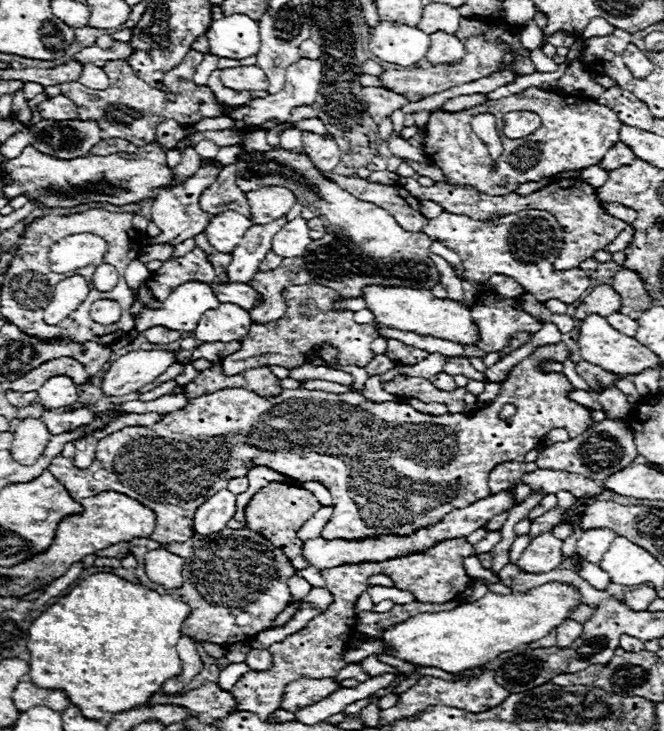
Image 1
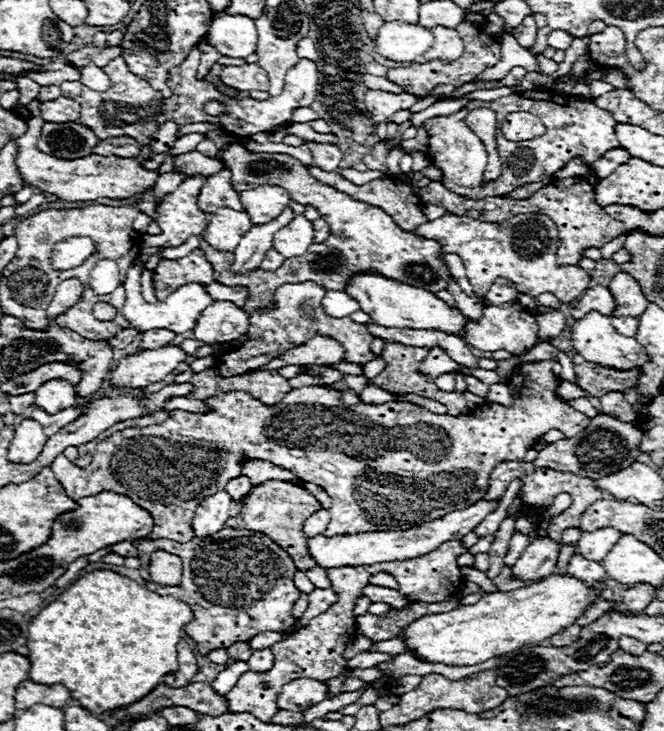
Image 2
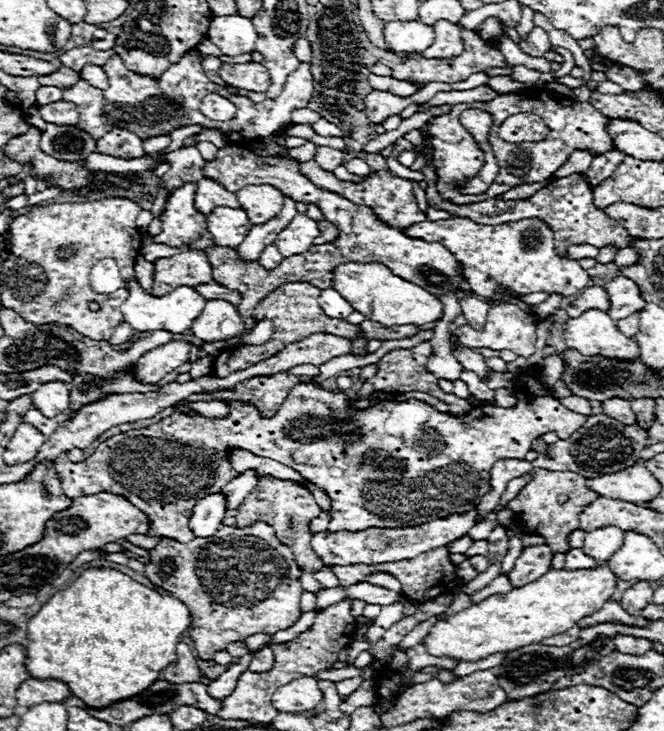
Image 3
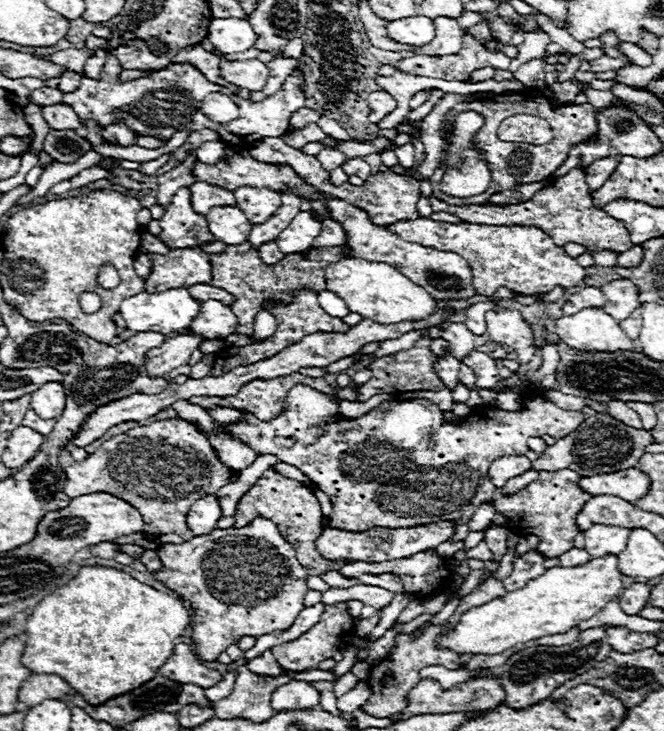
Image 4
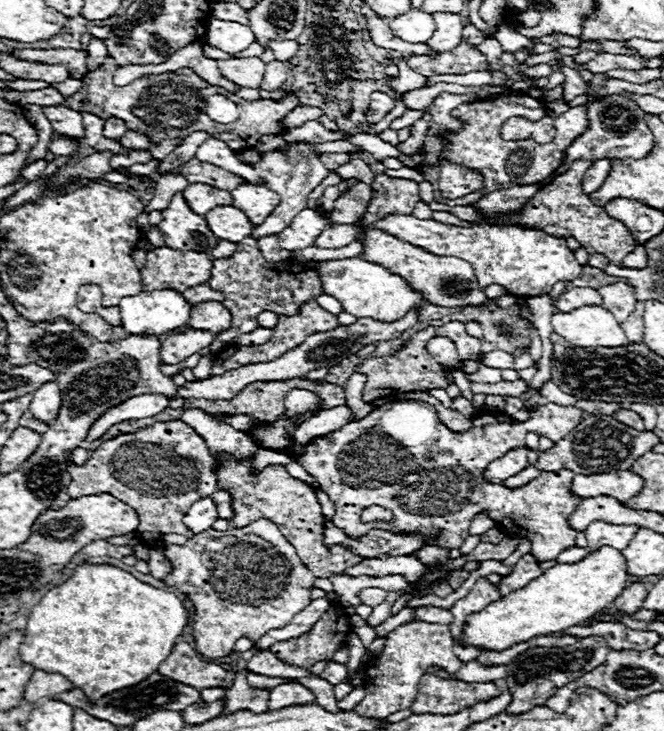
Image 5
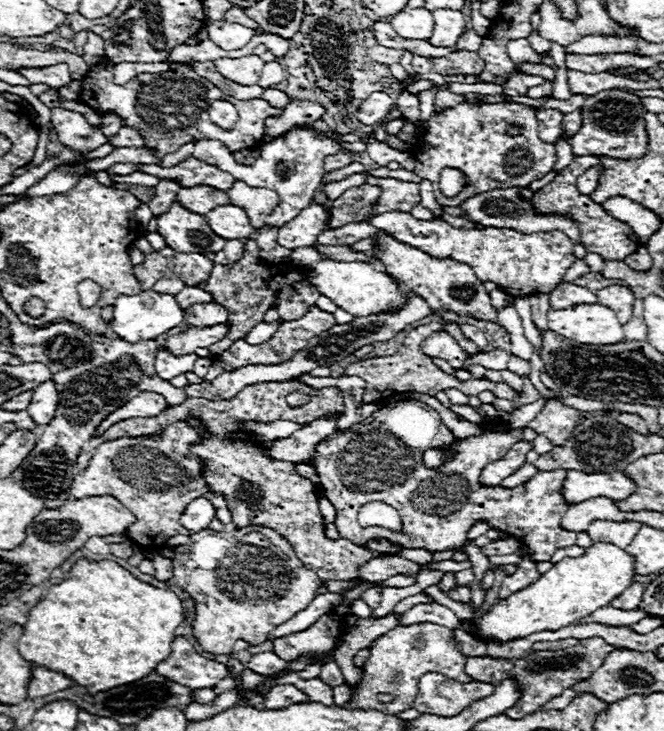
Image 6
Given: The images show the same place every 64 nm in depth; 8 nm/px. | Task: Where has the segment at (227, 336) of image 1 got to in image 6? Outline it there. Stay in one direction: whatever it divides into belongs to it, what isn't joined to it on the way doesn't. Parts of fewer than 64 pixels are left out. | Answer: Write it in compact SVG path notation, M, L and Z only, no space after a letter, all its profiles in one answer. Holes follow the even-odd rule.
M206 302L206 304L194 304L186 308L186 324L190 326L212 326L228 320L228 312L224 306L216 302Z

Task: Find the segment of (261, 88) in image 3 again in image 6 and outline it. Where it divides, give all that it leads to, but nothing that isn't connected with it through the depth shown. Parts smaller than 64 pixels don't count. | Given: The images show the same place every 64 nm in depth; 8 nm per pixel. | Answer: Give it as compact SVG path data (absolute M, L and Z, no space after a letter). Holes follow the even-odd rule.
M242 56L242 58L220 58L214 62L218 72L236 84L258 84L264 62L260 56Z

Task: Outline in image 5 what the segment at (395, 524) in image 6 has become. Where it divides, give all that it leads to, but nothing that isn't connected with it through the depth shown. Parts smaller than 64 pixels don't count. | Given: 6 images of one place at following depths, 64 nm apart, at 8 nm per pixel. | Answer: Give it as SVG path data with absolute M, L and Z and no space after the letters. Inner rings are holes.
M368 506L364 512L362 512L362 522L374 522L374 520L392 520L394 514L386 508L380 508L380 506Z

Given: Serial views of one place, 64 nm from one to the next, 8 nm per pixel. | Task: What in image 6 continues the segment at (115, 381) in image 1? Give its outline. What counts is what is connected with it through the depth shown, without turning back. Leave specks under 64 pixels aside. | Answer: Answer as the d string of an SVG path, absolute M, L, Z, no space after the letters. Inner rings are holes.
M228 322L224 324L214 324L214 326L204 326L204 328L188 328L182 334L176 336L168 336L164 340L164 346L170 348L170 352L174 354L184 354L184 352L194 352L196 348L208 348L214 342L226 338L228 334Z

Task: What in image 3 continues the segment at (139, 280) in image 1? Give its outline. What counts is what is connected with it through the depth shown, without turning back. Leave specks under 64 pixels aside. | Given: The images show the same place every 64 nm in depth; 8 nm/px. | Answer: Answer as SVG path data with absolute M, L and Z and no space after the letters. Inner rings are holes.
M130 282L128 288L130 288L130 296L122 304L122 316L124 316L124 322L128 322L136 332L166 330L172 334L180 334L192 326L192 322L198 318L198 314L206 304L206 300L198 296L198 292L194 292L194 288L190 286L180 286L162 298L146 294L138 282Z

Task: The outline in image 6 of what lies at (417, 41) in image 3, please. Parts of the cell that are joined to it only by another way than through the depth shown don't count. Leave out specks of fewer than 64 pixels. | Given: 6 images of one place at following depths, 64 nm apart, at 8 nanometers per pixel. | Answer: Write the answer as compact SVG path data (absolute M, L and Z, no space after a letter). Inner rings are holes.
M414 8L414 10L402 10L390 20L396 34L410 40L428 40L434 30L434 18L432 12L426 8Z

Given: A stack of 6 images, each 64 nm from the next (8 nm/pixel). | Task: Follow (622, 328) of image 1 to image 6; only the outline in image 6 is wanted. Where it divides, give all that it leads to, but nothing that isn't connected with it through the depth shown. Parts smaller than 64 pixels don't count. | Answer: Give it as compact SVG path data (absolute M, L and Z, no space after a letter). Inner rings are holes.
M636 298L634 304L632 304L632 318L628 324L624 324L624 332L626 332L626 338L628 340L646 340L646 334L648 334L648 328L646 328L646 322L644 322L644 306L642 306L642 300Z

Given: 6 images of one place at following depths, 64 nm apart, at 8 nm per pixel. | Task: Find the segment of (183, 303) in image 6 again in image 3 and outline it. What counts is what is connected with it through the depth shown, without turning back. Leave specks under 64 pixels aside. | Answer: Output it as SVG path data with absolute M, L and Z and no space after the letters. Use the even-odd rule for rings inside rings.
M198 284L198 286L194 286L196 288L196 292L202 296L202 298L206 298L206 300L226 300L226 302L230 302L230 304L238 304L240 302L240 298L242 296L238 296L238 292L234 292L234 290L228 290L228 288L222 288L220 284Z

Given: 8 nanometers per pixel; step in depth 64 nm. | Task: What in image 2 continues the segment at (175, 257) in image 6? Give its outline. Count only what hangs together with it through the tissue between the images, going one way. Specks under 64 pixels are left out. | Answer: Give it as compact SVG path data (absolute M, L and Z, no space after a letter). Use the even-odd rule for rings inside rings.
M198 248L178 260L160 260L154 270L154 290L156 298L164 300L170 292L184 284L210 284L214 280L212 264L206 260L204 252Z

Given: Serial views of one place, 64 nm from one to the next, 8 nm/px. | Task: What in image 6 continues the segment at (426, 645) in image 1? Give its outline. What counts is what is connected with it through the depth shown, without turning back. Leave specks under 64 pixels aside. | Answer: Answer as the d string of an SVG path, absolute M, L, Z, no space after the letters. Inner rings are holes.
M596 542L586 548L582 556L556 562L546 574L530 584L530 588L514 592L514 596L508 596L506 600L498 600L498 604L494 604L494 608L486 612L482 620L474 622L474 626L482 638L496 638L500 642L528 636L532 632L558 630L574 624L602 606L608 606L614 596L622 594L632 584L632 576L634 556L614 544Z

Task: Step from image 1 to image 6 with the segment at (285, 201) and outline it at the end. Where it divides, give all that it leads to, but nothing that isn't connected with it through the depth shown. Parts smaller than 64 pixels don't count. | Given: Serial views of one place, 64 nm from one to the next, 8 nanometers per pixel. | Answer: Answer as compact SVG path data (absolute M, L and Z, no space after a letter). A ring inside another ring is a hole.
M236 180L234 186L228 190L230 204L238 204L246 210L246 216L254 228L262 228L266 218L278 206L278 194L270 188L254 188L242 180Z

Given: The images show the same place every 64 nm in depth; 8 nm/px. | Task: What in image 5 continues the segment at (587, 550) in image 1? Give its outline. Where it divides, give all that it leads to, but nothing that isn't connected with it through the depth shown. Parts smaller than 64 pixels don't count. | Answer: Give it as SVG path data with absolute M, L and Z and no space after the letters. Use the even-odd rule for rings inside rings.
M592 522L584 534L588 540L588 550L594 552L594 548L600 548L602 544L610 544L612 548L624 550L626 544L630 544L630 538L634 538L634 532L638 532L638 526L630 524L606 524L606 522Z

